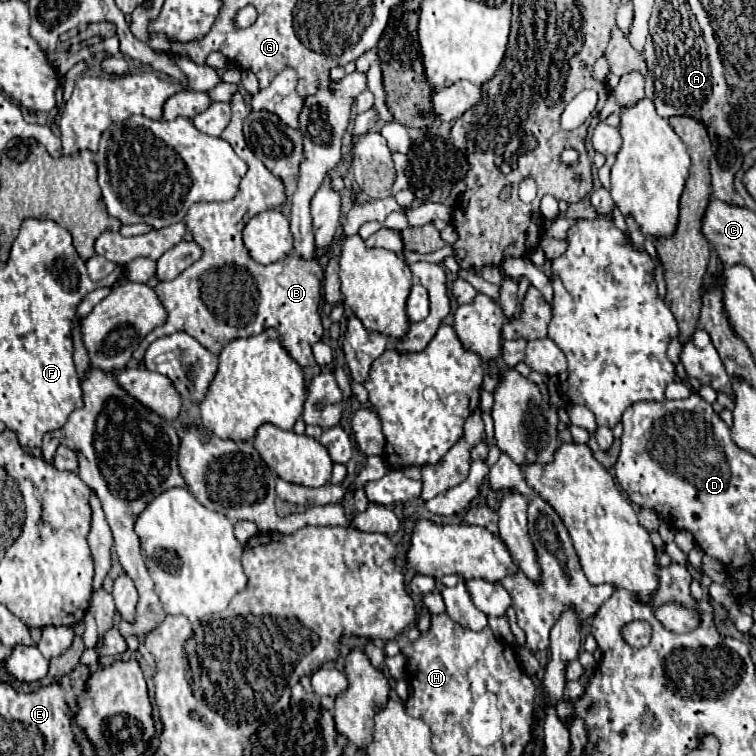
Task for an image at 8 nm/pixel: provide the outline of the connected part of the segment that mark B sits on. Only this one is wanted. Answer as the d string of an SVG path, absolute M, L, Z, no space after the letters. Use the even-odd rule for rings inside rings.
M236 92L232 98L232 120L224 128L222 138L228 140L234 152L248 164L248 172L240 182L238 194L230 202L198 202L190 206L184 224L192 232L194 242L202 248L202 258L190 264L178 278L172 282L160 282L154 290L158 300L168 312L168 318L162 326L152 330L134 350L134 362L142 362L146 348L168 334L188 332L194 336L204 348L214 354L236 340L246 336L256 336L268 328L276 328L280 332L280 340L284 348L292 354L292 358L302 366L314 366L312 346L322 338L322 322L318 314L318 302L322 298L322 266L316 260L302 262L298 254L286 256L274 264L258 264L246 252L243 242L242 228L246 222L262 210L270 210L280 206L286 200L284 182L274 178L270 170L254 156L254 152L246 146L242 136L242 122L250 114L248 104L242 94Z

